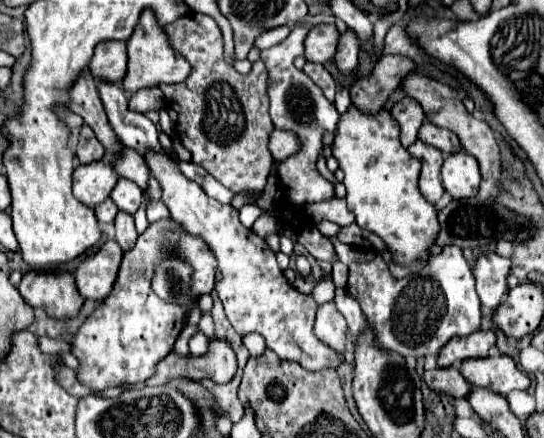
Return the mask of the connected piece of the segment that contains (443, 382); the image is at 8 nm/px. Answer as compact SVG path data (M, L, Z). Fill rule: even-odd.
M446 367L446 369L432 369L424 371L426 385L436 393L446 393L450 397L466 397L470 391L468 381L458 373L458 367Z

